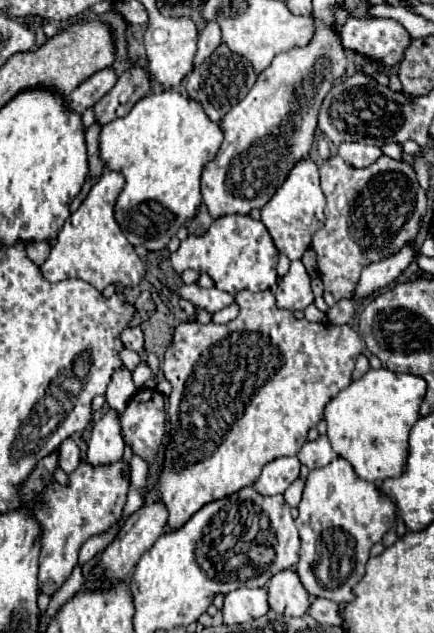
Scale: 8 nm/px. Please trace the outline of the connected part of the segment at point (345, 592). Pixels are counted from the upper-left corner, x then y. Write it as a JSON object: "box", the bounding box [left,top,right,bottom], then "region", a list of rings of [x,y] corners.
{"box":[294,457,396,603],"region":[[[338,457],[330,465],[310,471],[298,511],[300,561],[294,569],[302,585],[312,597],[350,603],[354,599],[354,585],[364,577],[372,545],[382,541],[396,519],[396,503],[376,483],[356,477],[352,465]]]}

